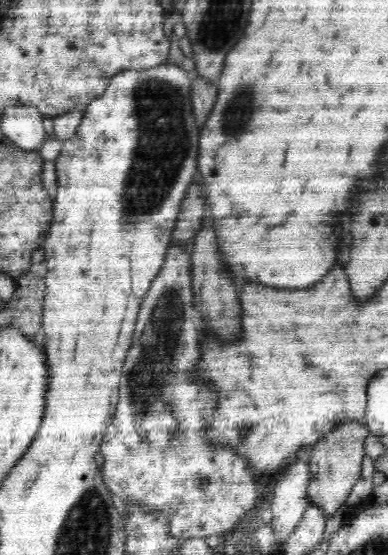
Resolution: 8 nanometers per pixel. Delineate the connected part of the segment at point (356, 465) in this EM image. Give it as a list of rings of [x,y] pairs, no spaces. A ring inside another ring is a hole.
[[[347,419],[329,435],[323,436],[312,445],[308,498],[310,503],[317,504],[329,519],[336,515],[335,512],[345,503],[352,487],[361,477],[362,461],[366,456],[364,445],[369,434],[365,423]]]

